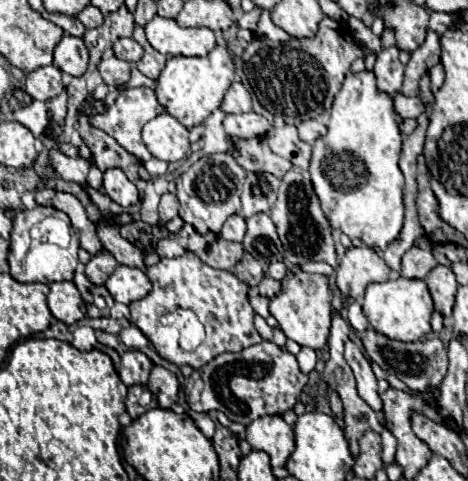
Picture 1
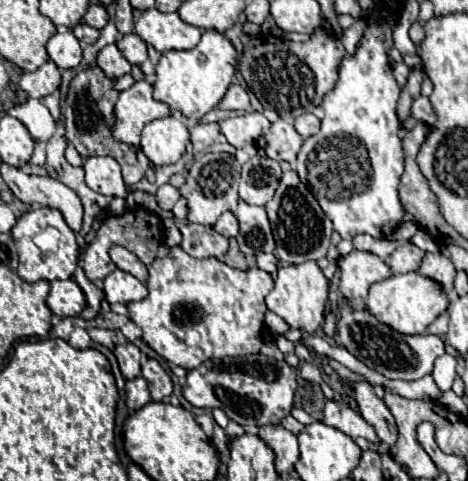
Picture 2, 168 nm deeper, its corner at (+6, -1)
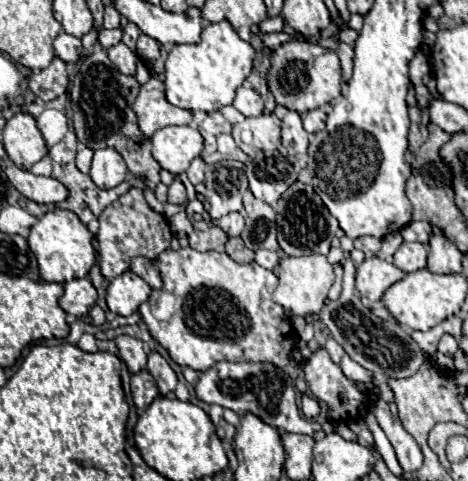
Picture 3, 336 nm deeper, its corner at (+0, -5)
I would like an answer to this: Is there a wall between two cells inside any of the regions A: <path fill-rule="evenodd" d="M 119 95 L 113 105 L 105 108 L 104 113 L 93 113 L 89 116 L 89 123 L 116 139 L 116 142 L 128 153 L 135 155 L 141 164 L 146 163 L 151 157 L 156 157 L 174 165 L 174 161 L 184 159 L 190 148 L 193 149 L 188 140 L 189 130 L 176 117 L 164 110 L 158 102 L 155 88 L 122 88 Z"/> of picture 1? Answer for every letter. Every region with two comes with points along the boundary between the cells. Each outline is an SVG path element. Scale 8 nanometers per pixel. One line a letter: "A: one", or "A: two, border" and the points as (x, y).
A: two, border (164, 111), (151, 118), (140, 131), (145, 147), (153, 156)

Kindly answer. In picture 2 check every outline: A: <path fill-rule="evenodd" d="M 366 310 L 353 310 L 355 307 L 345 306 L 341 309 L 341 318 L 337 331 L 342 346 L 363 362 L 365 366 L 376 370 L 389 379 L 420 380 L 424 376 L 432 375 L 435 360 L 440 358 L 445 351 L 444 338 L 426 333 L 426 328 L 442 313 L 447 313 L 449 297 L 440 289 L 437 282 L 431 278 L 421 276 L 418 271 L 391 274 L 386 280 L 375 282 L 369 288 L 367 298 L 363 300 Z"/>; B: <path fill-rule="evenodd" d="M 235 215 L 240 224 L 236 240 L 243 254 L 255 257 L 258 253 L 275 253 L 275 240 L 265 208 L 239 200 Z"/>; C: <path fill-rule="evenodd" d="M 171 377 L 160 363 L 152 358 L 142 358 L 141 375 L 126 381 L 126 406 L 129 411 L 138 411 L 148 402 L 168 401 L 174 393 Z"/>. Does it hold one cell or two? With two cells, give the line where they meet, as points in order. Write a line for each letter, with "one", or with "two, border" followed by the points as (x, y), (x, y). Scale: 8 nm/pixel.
A: two, border (366, 311), (369, 311), (379, 321), (400, 333), (408, 335), (425, 333)
B: one
C: two, border (140, 375), (145, 379), (152, 400)

